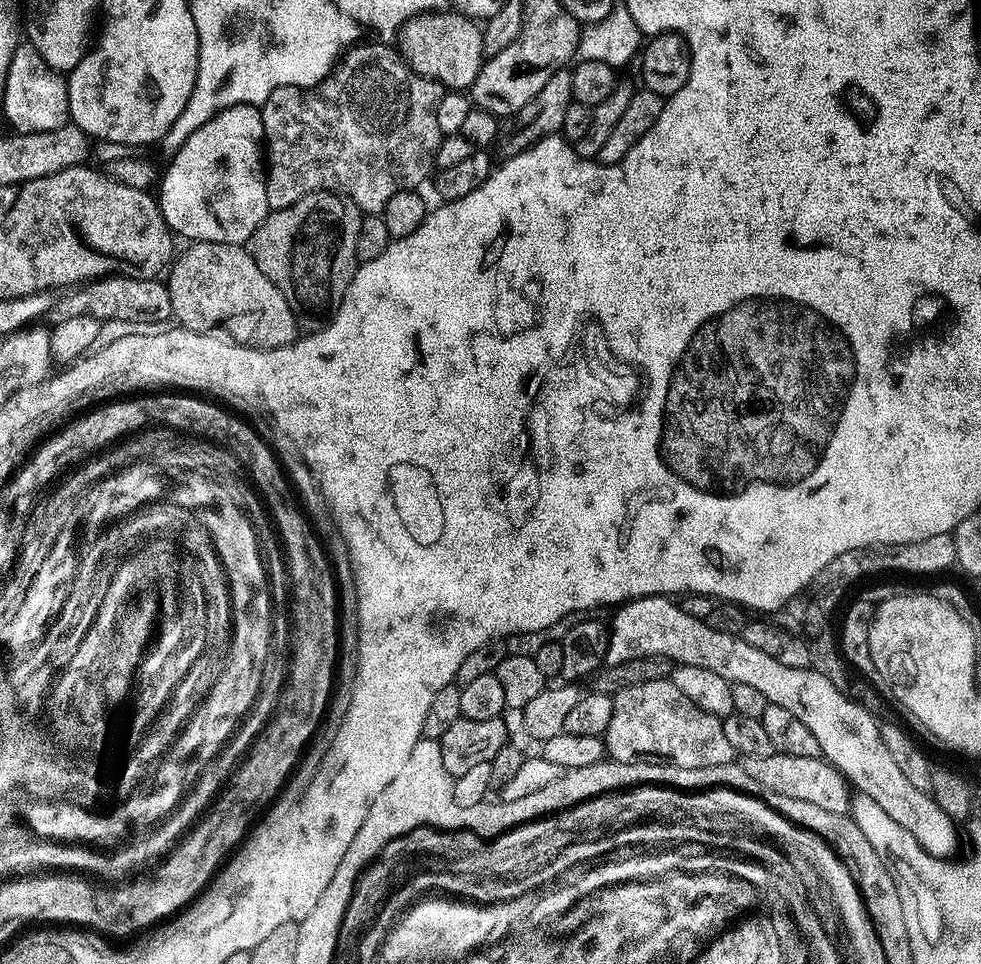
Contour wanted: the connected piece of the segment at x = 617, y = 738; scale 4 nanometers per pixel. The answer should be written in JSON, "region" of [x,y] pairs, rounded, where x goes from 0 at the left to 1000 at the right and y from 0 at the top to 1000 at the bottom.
{"region":[[[684,703],[655,707],[624,722],[626,741],[614,767],[621,785],[630,790],[682,793],[683,795],[736,795],[751,787],[748,774],[736,757],[737,746],[720,741]]]}

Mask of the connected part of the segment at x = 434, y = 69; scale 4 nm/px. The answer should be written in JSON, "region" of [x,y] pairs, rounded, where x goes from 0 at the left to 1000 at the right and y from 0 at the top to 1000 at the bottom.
{"region":[[[457,10],[417,21],[408,31],[406,53],[416,70],[457,93],[480,92],[495,61],[490,26],[484,20]]]}

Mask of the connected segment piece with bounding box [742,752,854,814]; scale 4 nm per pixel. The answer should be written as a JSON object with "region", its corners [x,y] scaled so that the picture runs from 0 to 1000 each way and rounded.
{"region":[[[790,780],[785,782],[785,786],[761,786],[756,794],[766,807],[774,810],[782,818],[789,820],[791,824],[798,824],[800,828],[813,828],[817,832],[827,832],[838,840],[846,840],[846,844],[861,844],[867,839],[870,818],[858,802],[839,786],[813,786],[800,780]]]}

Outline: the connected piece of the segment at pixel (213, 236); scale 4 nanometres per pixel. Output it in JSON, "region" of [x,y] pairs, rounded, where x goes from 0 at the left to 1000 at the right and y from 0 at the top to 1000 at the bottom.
{"region":[[[244,108],[226,114],[210,131],[204,131],[190,143],[190,147],[174,163],[171,175],[166,175],[162,188],[161,211],[172,237],[180,246],[189,245],[192,251],[210,253],[248,254],[259,243],[275,219],[271,205],[271,150],[269,128],[265,112],[259,108]]]}

